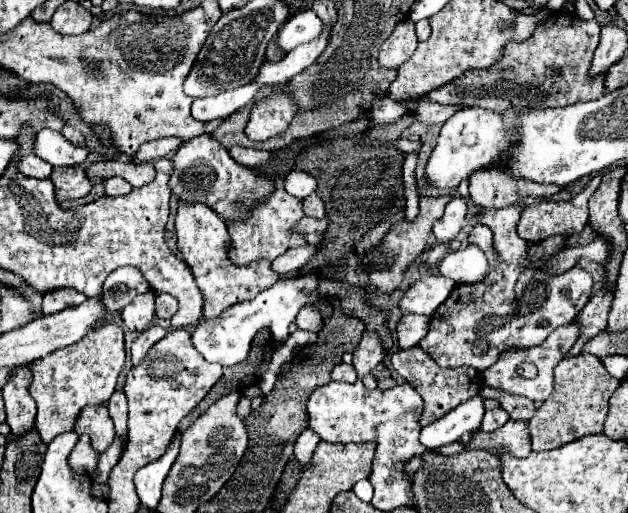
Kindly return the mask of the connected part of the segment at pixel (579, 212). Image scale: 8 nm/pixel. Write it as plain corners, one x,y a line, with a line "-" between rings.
600,174
572,200
540,202
526,206
518,224
518,236
524,240
546,240
554,234
578,234
588,224
588,200
600,184

